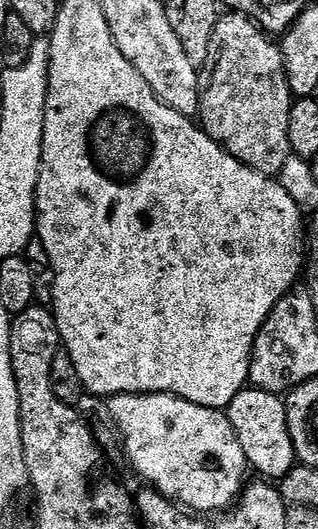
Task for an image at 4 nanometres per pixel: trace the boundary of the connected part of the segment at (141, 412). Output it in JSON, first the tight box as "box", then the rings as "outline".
{"box":[108,395,247,513],"outline":[[[114,395],[108,400],[109,419],[117,426],[117,431],[121,434],[121,443],[125,446],[125,455],[129,458],[131,466],[137,470],[137,475],[141,479],[146,479],[148,486],[161,495],[166,495],[174,503],[182,508],[188,509],[193,513],[205,513],[201,511],[213,511],[212,513],[221,513],[233,506],[235,500],[240,496],[243,488],[246,486],[245,471],[247,472],[247,462],[242,445],[236,436],[235,429],[232,428],[224,410],[216,411],[203,405],[195,405],[191,401],[181,399],[178,395]]]}

